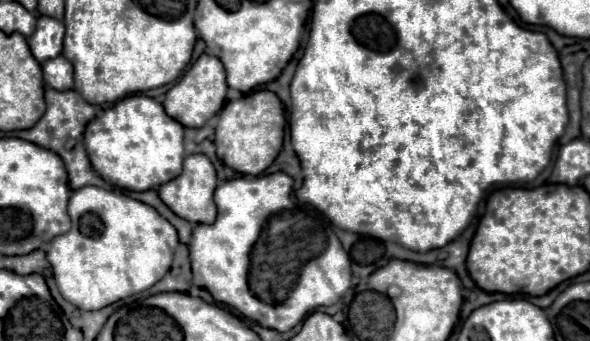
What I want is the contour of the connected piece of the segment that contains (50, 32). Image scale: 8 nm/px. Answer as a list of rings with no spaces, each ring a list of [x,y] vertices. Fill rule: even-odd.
[[[40,16],[36,24],[36,32],[28,38],[28,46],[38,62],[56,58],[62,52],[62,40],[64,40],[64,22]]]

